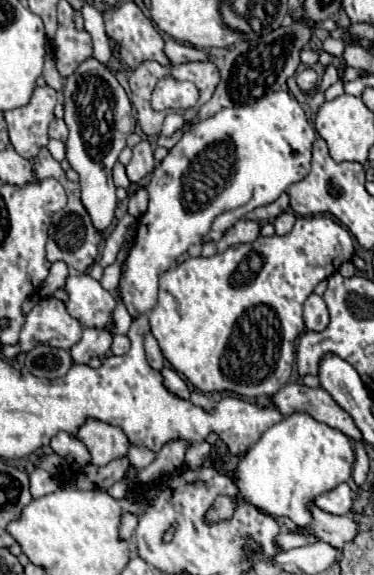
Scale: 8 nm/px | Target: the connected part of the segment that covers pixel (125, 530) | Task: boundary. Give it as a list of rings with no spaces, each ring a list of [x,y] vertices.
[[[125,514],[125,516],[123,516],[123,520],[121,520],[121,538],[125,538],[125,540],[133,538],[133,532],[135,532],[137,522],[139,522],[139,516]]]

